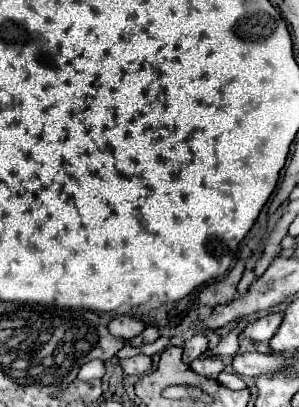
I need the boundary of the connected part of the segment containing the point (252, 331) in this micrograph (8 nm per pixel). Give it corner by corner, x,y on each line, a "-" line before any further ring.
271,311
271,313
247,323
243,329
243,335
249,341
269,341
275,335
277,327
281,325
281,317
283,317
281,311

